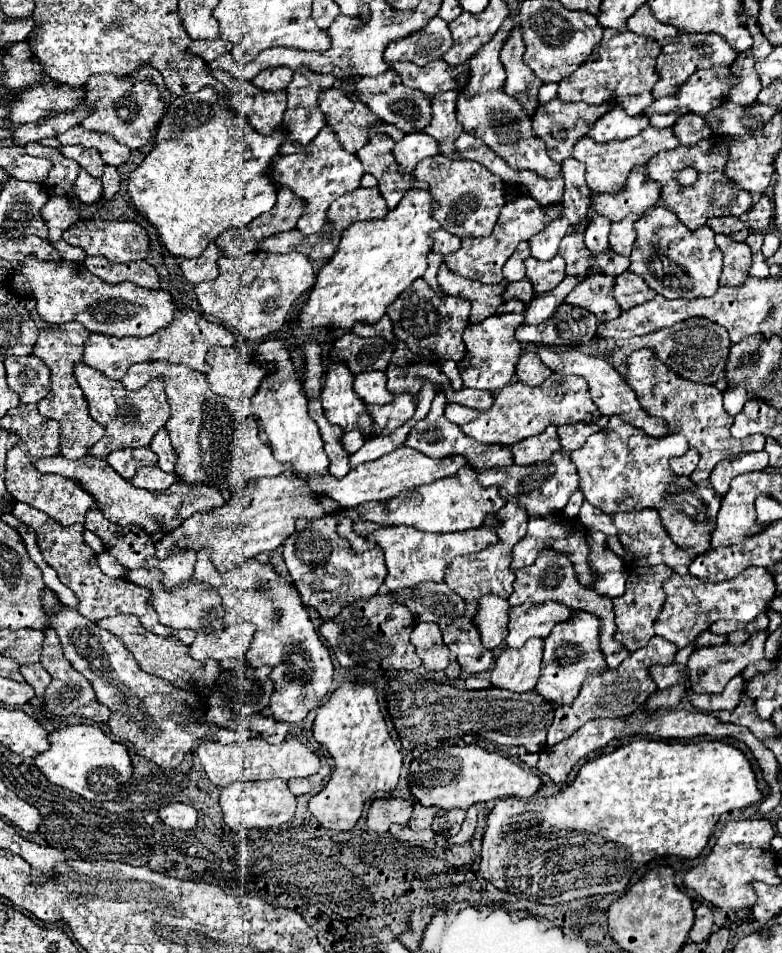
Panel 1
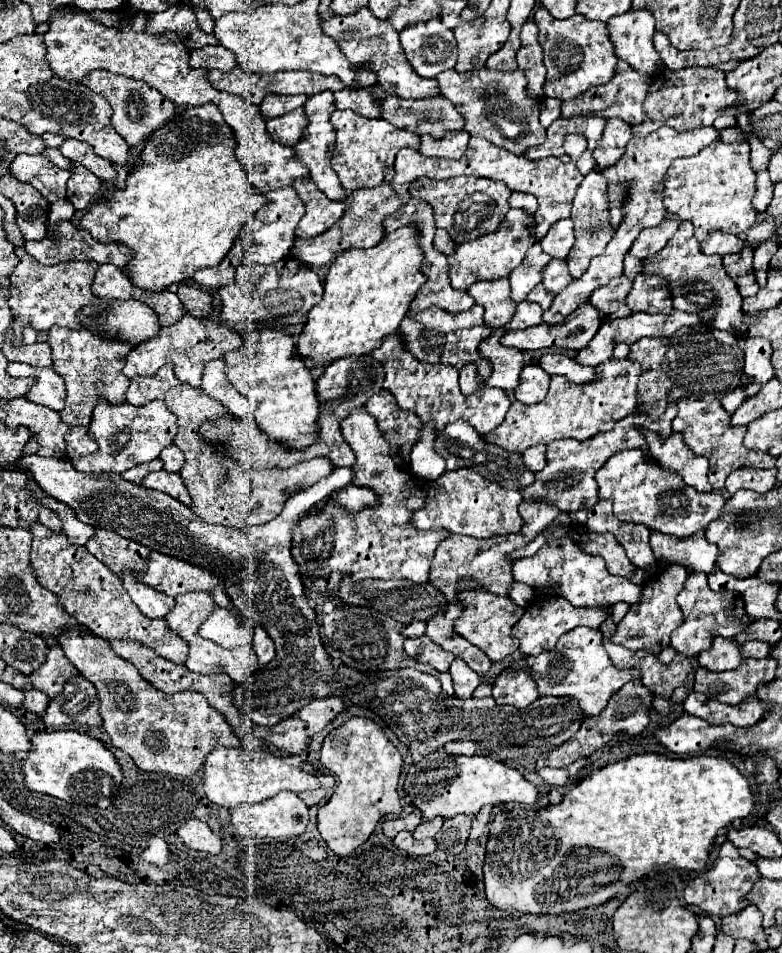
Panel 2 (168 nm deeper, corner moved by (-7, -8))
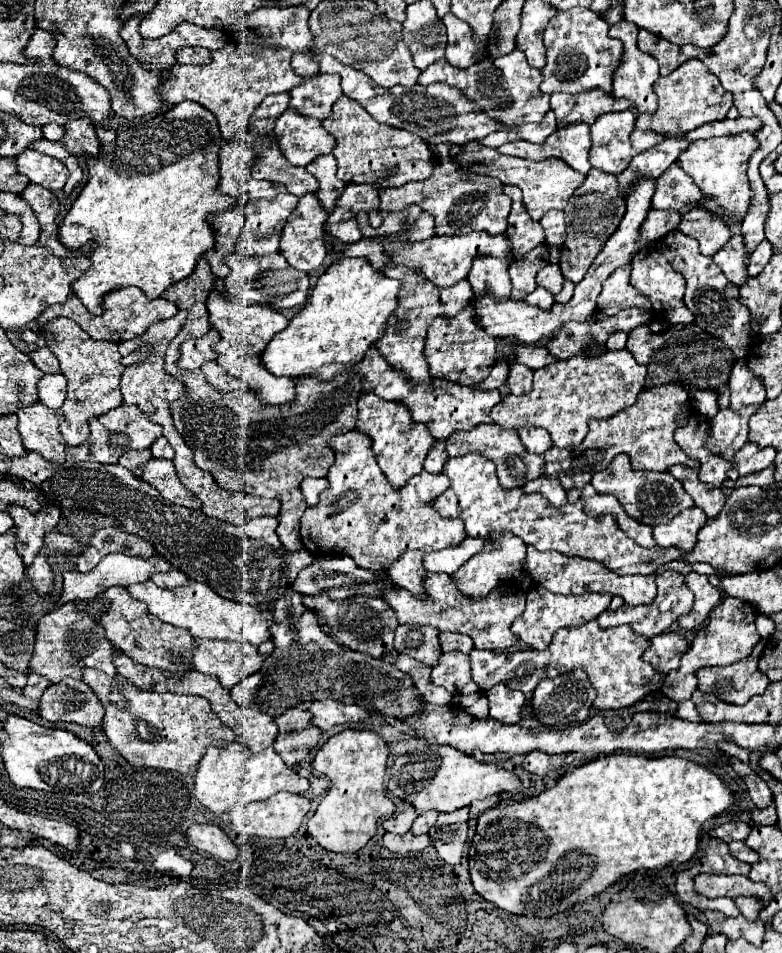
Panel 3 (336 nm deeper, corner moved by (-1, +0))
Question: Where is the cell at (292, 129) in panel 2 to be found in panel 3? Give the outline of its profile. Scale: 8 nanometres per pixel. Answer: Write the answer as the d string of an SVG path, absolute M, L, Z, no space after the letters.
M288 108L272 130L276 142L280 144L282 154L294 166L306 166L320 154L330 154L334 148L332 136L322 128L322 122L316 118L300 116L294 108Z

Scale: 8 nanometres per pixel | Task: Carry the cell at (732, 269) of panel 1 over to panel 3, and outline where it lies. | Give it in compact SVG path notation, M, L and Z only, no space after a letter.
M734 234L728 244L724 244L714 256L714 262L722 268L724 276L736 284L744 286L748 280L748 270L744 264L744 238L740 234Z

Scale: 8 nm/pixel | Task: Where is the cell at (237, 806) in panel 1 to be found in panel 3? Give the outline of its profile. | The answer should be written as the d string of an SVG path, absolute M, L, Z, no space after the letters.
M278 792L270 796L268 800L250 802L240 810L232 810L230 822L236 834L250 834L250 836L260 836L260 838L288 838L298 830L308 810L310 810L310 800L304 798L302 794Z

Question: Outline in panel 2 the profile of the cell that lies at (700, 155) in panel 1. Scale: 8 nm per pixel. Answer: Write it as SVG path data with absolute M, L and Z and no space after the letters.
M746 140L726 144L712 142L690 158L676 158L664 178L664 204L670 214L690 220L702 242L714 230L742 234L752 228L758 214L752 208L754 172L750 168L750 144Z

